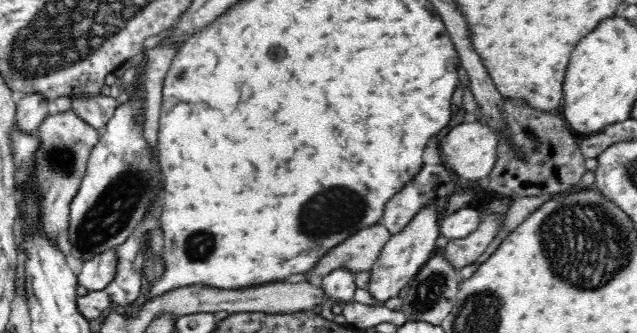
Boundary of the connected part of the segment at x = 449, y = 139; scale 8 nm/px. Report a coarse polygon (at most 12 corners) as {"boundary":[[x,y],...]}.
{"boundary":[[464,121],[442,140],[443,161],[461,180],[485,178],[497,161],[497,132]]}

